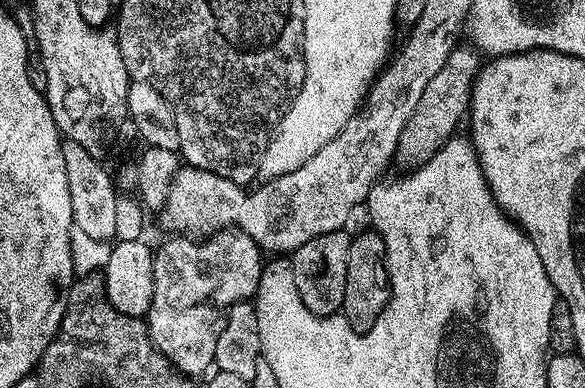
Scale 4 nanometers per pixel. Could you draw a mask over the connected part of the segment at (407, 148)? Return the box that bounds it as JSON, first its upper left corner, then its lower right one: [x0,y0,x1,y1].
[398,43,481,166]

